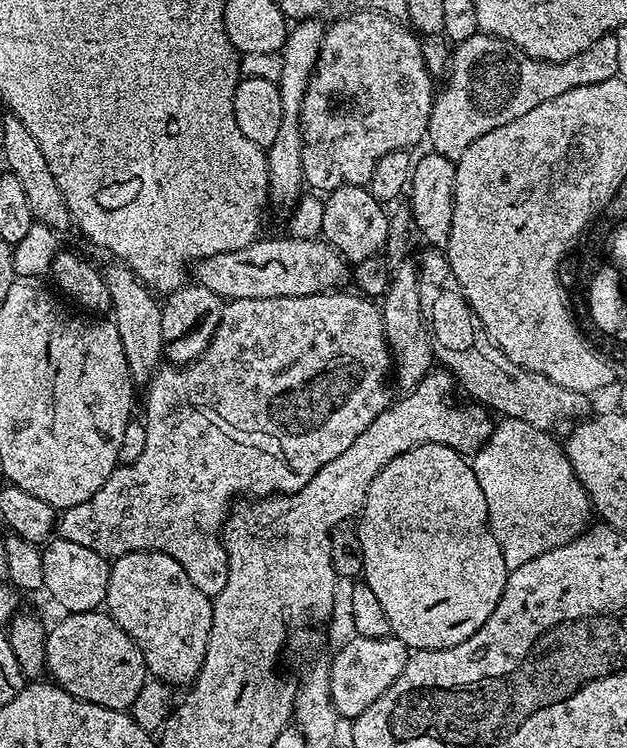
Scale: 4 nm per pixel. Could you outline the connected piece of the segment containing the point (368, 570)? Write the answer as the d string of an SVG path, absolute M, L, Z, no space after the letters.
M419 444L414 450L406 450L406 454L398 454L387 464L370 482L370 490L366 494L366 502L358 516L360 529L360 541L362 542L362 558L364 570L363 583L374 590L382 610L386 610L386 618L390 618L392 635L405 644L410 650L421 648L453 648L466 638L470 638L494 614L494 606L498 606L498 598L502 598L502 590L508 581L509 568L502 558L502 550L494 538L494 534L488 525L488 511L486 510L486 498L482 494L482 486L478 486L478 478L474 474L471 463L461 453L441 444Z

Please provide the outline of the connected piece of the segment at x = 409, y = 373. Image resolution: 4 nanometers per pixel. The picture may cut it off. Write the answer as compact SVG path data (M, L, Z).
M404 258L391 269L388 288L382 297L384 337L388 343L388 353L392 355L394 380L397 380L404 390L418 386L425 374L434 368L432 340L428 336L428 325L424 323L418 294L420 273L417 265L413 261L411 264L409 260Z

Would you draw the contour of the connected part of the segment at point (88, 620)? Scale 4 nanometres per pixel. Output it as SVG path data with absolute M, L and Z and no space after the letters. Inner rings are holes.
M107 611L70 612L61 615L56 625L47 629L46 672L59 688L74 698L123 712L131 709L138 690L149 679L142 650L114 622Z

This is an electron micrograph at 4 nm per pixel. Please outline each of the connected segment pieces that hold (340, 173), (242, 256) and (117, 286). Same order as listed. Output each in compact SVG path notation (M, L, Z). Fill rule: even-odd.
M349 12L333 20L336 21L333 24L329 23L324 33L322 50L318 54L316 63L316 73L310 78L310 86L302 98L302 114L300 115L300 135L304 137L302 146L304 183L309 189L317 188L317 190L312 190L320 194L333 192L336 188L347 184L367 185L370 174L374 174L374 166L378 158L383 158L385 154L391 152L412 150L419 140L423 141L428 135L428 122L434 99L434 87L432 88L434 77L424 66L424 44L421 37L411 27L405 26L399 20L392 20L381 12Z
M291 234L277 240L264 239L257 238L242 250L226 250L226 254L210 254L195 261L195 283L214 290L214 294L227 302L242 298L309 296L333 291L346 280L346 261L327 240Z
M112 262L108 269L106 267L103 269L102 275L112 299L110 316L118 330L118 338L122 338L122 350L126 354L126 366L130 378L133 385L147 386L164 360L161 301L126 264Z

